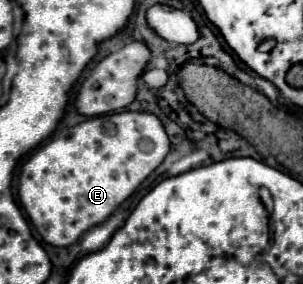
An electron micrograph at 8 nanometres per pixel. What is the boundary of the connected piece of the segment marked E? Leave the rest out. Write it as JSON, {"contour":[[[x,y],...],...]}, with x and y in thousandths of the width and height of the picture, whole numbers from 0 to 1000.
{"contour":[[[403,391],[290,415],[238,451],[218,486],[172,486],[139,507],[79,577],[59,627],[59,697],[99,785],[119,796],[145,852],[172,866],[231,866],[284,810],[343,782],[541,563],[561,528],[561,493],[541,444],[508,401]]]}

